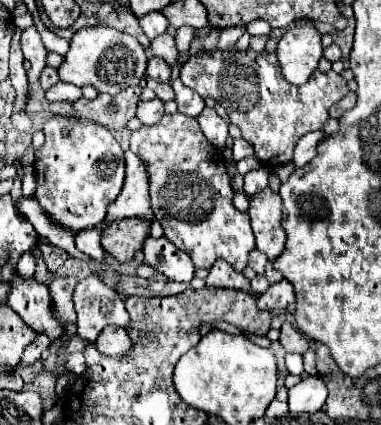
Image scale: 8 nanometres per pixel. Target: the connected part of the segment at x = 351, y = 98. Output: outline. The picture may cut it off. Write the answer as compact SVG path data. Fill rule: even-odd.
M349 92L341 102L337 102L337 106L333 106L331 118L341 118L341 114L343 114L345 110L351 110L355 104L357 104L357 94L355 94L355 92Z

